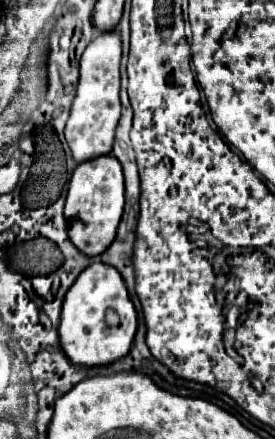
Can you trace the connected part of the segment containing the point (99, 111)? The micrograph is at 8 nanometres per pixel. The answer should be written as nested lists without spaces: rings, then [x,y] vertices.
[[[102,32],[88,44],[80,58],[80,82],[64,130],[76,164],[112,152],[114,130],[120,118],[120,46],[120,36],[116,32]]]

